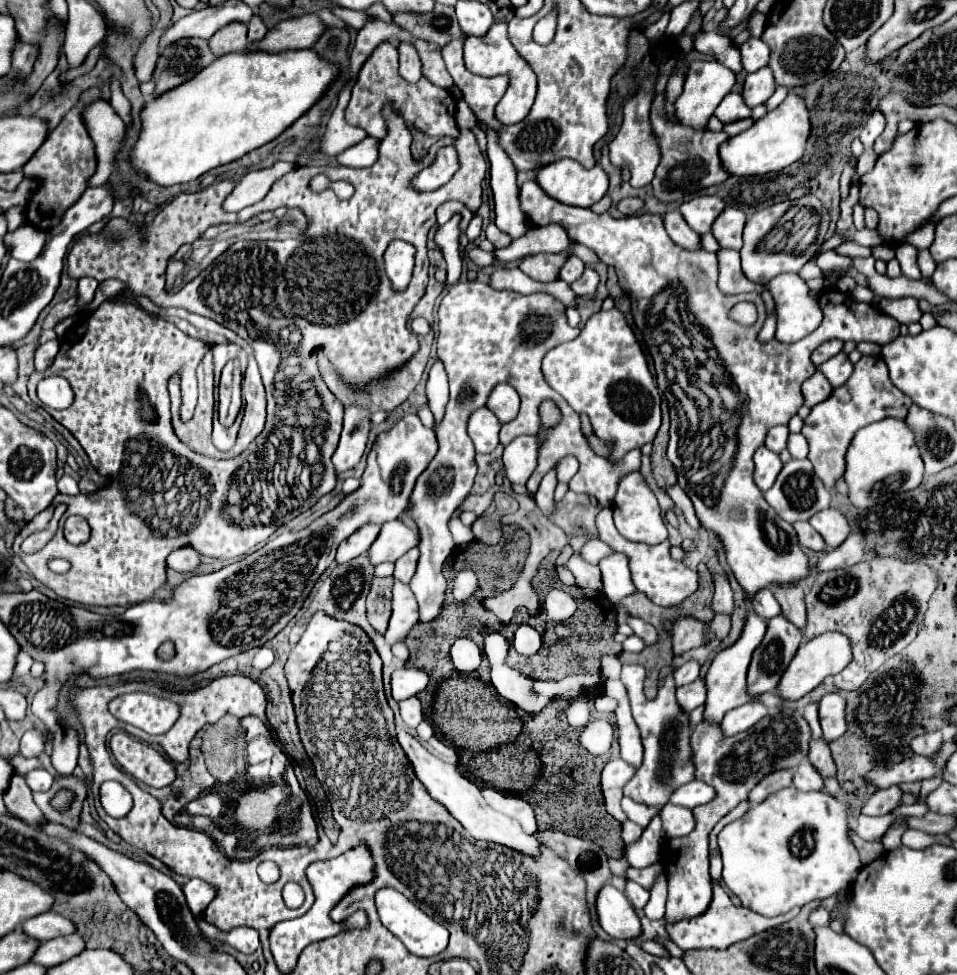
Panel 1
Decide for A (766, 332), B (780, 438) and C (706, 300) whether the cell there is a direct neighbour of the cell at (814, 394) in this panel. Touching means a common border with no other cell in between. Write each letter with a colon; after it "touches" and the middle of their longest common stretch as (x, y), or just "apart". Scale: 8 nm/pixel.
A: apart
B: apart
C: touches (802, 384)

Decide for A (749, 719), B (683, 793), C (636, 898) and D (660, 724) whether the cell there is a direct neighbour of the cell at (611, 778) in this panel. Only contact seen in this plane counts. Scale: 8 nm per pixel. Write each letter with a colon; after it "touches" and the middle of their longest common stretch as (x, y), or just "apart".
A: apart
B: apart
C: apart
D: touches (629, 779)

